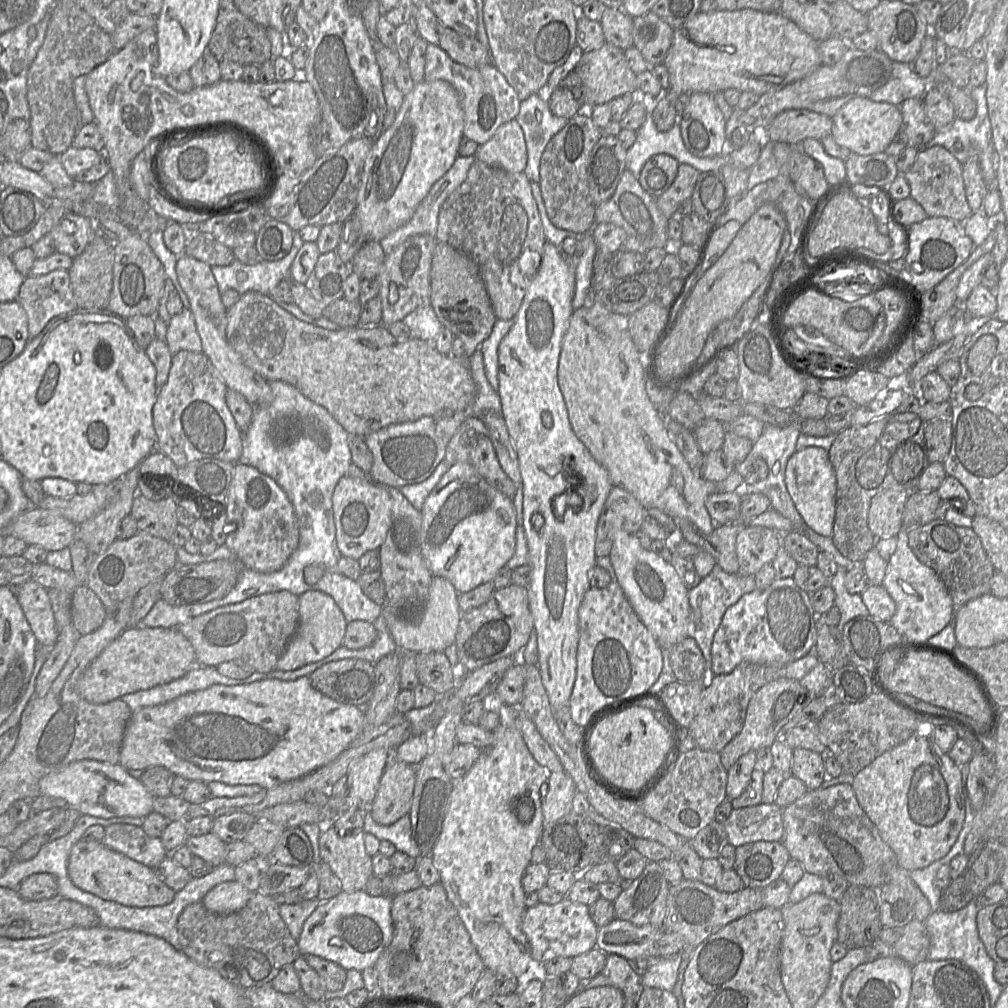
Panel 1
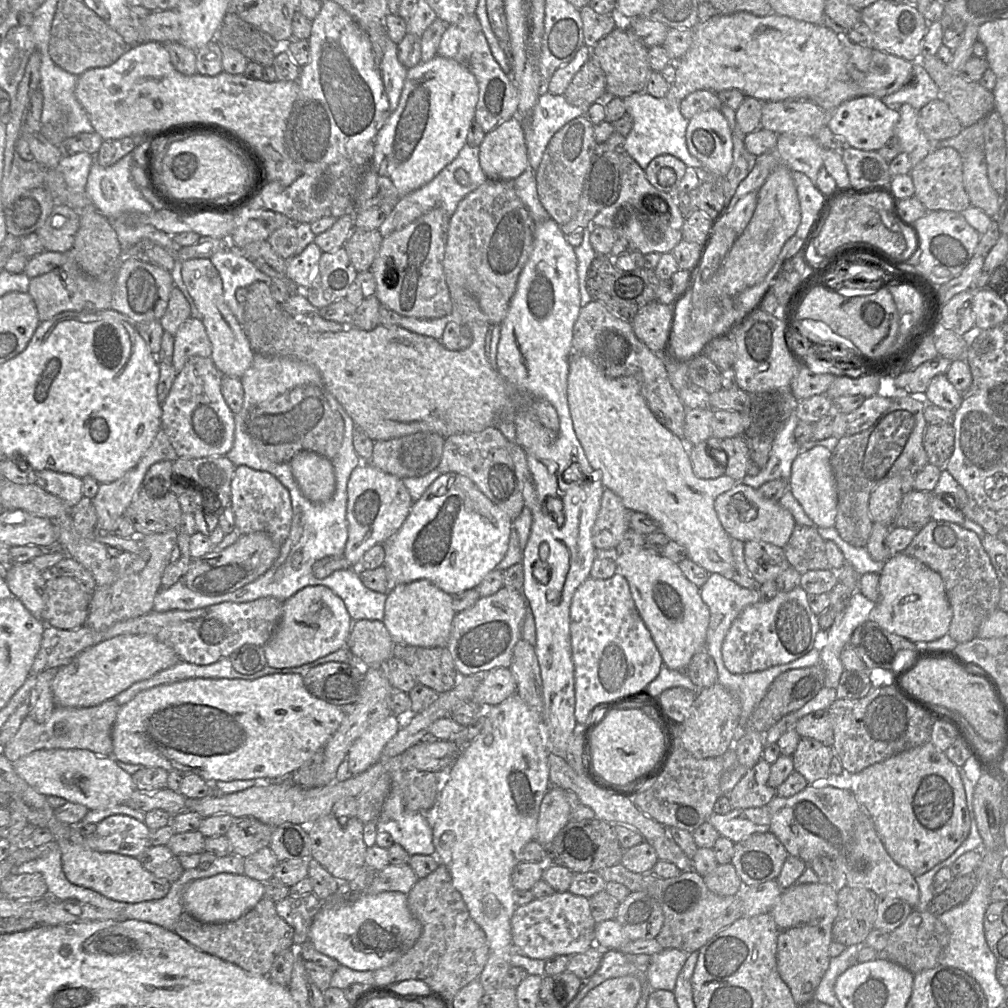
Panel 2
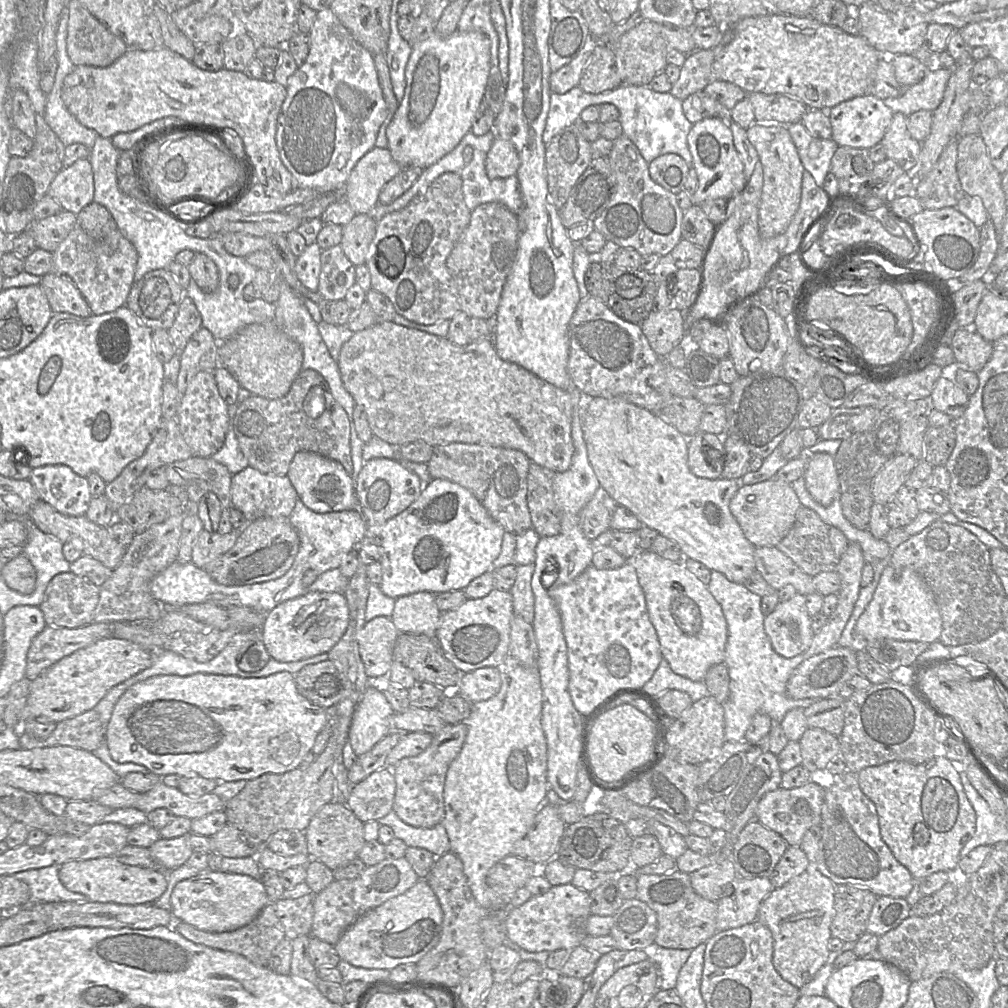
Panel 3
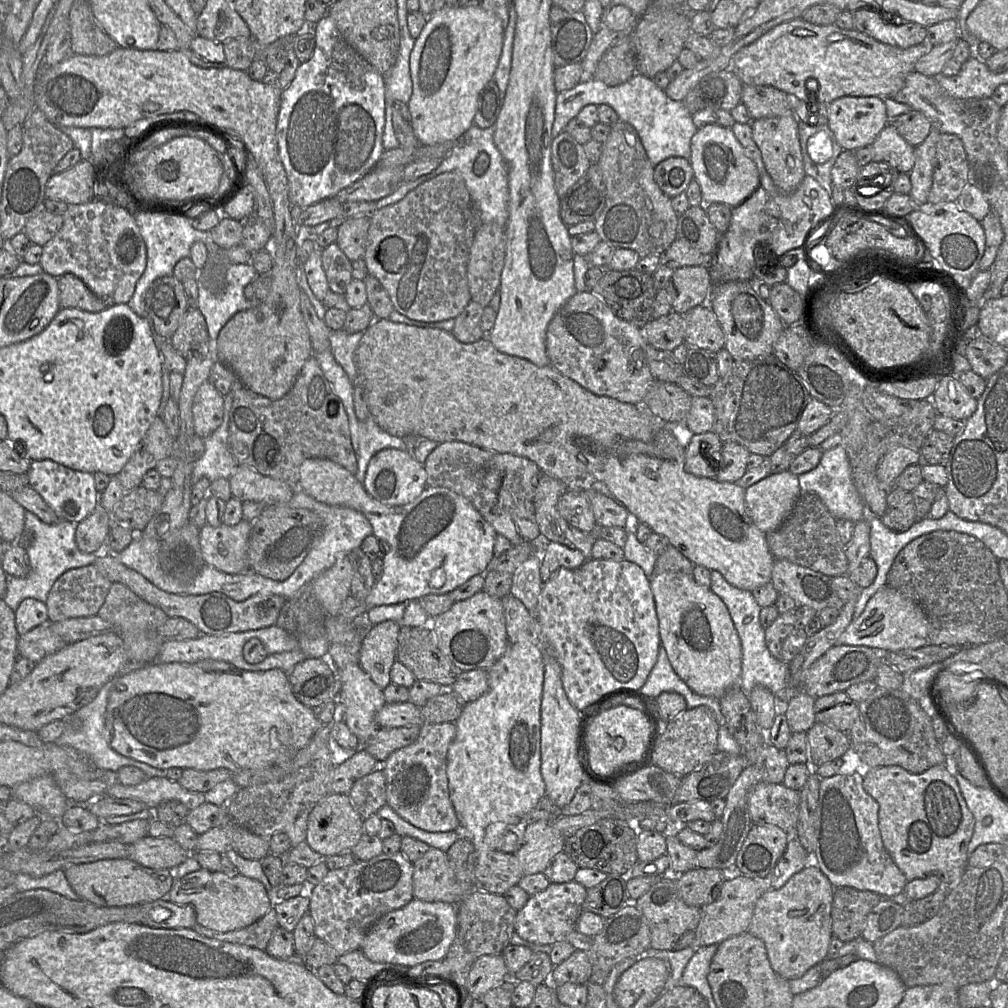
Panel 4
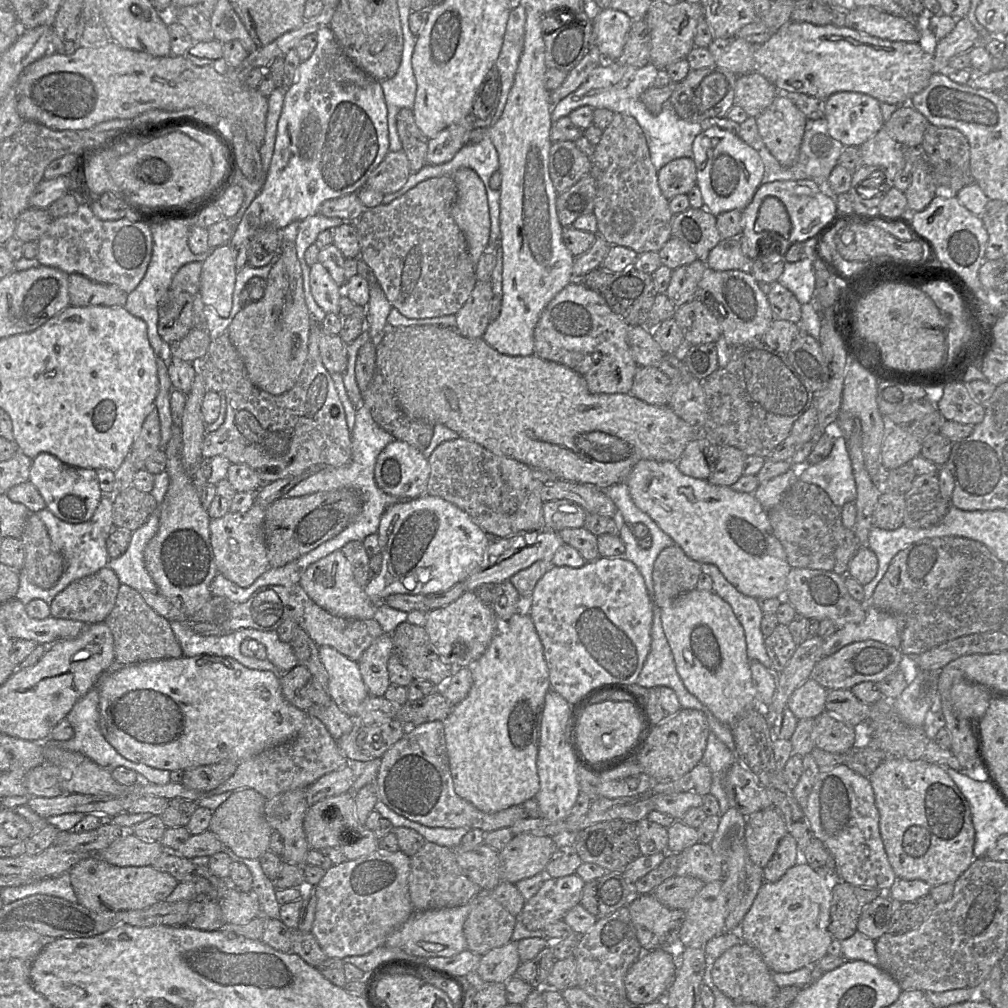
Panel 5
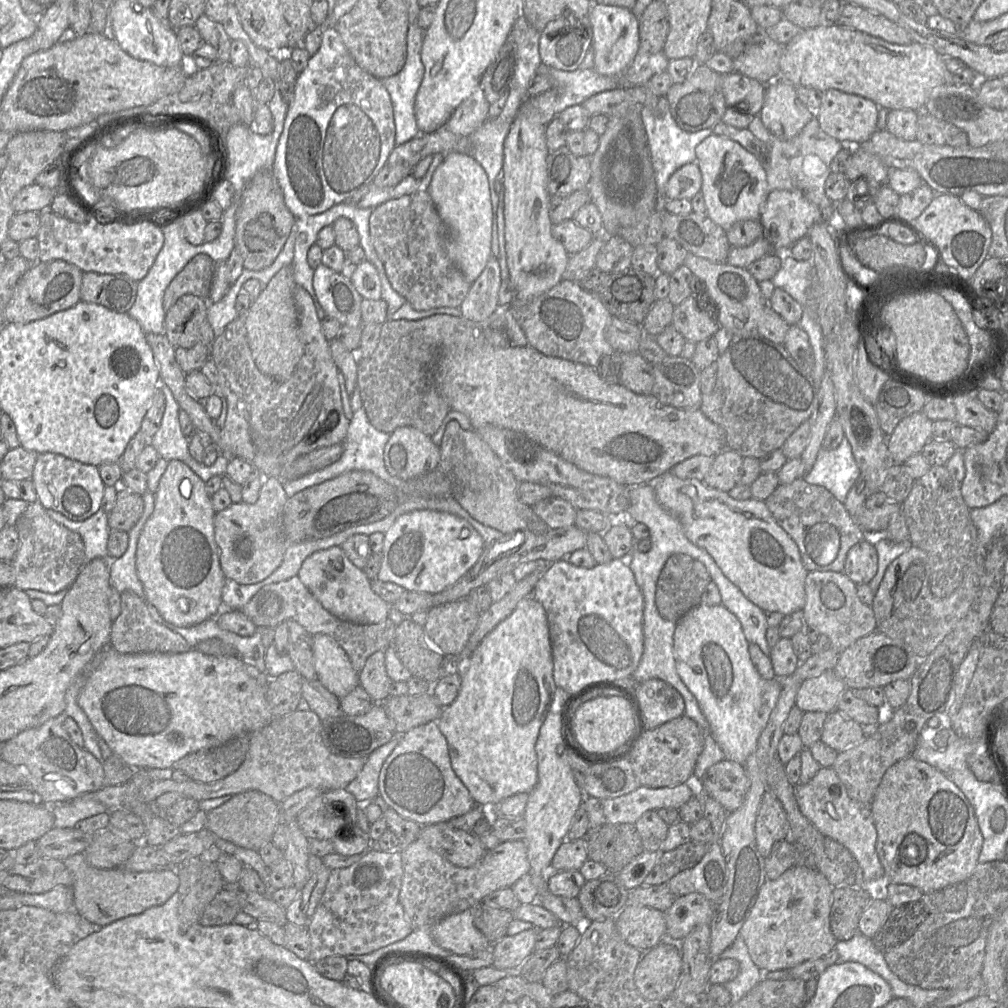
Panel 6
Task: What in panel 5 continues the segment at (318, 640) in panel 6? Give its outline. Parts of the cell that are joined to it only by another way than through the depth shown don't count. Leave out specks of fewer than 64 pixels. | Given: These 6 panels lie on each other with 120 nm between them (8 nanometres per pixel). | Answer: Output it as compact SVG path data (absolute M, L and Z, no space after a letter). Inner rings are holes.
M329 646L319 647L319 659L328 674L328 691L339 709L355 719L361 703L369 696L357 661Z

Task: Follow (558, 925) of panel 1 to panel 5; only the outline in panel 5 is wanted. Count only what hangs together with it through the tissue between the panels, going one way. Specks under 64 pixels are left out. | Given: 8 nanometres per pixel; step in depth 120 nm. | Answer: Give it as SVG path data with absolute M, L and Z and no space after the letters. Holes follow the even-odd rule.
M576 873L559 878L546 876L537 893L525 902L518 919L528 930L543 930L548 925L563 920L567 912L580 903L585 884Z

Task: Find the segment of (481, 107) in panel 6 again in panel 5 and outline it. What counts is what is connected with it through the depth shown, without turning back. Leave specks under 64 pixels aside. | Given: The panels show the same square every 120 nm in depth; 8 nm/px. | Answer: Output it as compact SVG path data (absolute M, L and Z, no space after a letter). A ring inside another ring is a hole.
M472 113L463 121L451 125L428 141L426 164L439 165L450 161L468 143L468 136L476 120Z

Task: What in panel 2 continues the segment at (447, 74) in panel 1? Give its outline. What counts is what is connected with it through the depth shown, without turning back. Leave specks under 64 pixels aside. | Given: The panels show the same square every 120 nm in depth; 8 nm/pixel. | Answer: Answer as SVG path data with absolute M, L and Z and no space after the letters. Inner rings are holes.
M475 13L451 24L442 35L437 55L450 58L466 67L476 78L479 98L474 121L487 134L513 117L518 108L518 92L510 74L506 74L493 57Z

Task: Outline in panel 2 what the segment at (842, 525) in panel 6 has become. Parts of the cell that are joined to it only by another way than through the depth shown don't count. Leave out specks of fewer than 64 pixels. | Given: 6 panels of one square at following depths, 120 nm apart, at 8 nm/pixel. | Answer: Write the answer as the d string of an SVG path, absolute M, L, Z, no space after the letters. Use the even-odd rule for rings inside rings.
M796 524L783 551L790 565L803 574L810 570L830 569L825 545L826 541L815 528Z

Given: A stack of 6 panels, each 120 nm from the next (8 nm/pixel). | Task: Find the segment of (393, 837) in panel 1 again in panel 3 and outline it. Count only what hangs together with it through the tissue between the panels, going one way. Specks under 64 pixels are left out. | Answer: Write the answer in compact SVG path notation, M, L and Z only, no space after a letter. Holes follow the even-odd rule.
M394 810L378 820L380 825L387 825L394 831L396 838L401 839L407 847L424 848L435 857L450 850L447 832L442 824L432 828L419 828L403 822Z

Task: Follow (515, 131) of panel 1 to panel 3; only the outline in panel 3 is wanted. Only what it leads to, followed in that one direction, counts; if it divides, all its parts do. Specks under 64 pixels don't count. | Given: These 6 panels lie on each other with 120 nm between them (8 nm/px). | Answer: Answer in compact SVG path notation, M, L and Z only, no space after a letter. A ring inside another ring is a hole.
M496 137L485 161L486 174L490 179L505 179L516 175L520 159L514 145Z

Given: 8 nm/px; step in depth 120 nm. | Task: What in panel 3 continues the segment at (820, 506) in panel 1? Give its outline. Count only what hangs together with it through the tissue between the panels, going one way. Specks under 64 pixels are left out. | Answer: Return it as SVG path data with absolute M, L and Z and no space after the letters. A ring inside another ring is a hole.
M827 453L810 455L803 478L812 498L822 506L829 506L835 498L840 498L833 456Z

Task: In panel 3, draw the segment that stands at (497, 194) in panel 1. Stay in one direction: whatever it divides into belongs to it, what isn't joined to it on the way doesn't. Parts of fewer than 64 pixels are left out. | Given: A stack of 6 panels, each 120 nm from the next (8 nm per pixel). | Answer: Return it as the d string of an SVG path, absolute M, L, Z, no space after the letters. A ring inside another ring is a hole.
M488 202L471 211L468 226L447 257L446 266L458 292L462 312L487 320L496 314L503 287L518 251L518 216L504 204Z

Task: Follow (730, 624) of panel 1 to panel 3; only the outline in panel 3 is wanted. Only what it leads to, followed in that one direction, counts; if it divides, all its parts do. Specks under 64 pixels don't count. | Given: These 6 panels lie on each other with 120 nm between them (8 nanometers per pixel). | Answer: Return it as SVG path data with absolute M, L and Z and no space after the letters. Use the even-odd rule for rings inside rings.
M796 593L791 599L779 602L774 611L764 617L764 629L774 651L785 658L804 653L815 635L805 600L804 595Z

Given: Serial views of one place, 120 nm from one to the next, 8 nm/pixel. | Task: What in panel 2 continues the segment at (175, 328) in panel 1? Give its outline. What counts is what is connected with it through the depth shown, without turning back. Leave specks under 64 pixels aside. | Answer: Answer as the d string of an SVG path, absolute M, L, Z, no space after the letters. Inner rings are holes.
M187 318L174 334L172 365L179 373L189 358L194 356L210 357L212 345L200 319Z

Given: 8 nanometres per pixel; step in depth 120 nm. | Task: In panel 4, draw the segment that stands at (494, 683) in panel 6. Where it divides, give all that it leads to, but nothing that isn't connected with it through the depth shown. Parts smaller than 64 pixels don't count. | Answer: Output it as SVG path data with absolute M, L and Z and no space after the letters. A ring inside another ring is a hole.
M517 641L509 643L502 657L488 671L488 690L477 700L464 703L459 718L454 722L456 725L456 735L451 742L447 754L447 776L448 788L451 803L459 820L458 829L460 838L469 839L477 852L477 857L481 852L497 850L497 842L502 835L510 828L522 828L525 815L534 809L539 800L545 795L545 784L541 775L541 751L540 751L540 728L541 728L541 701L544 681L544 650L538 642Z

